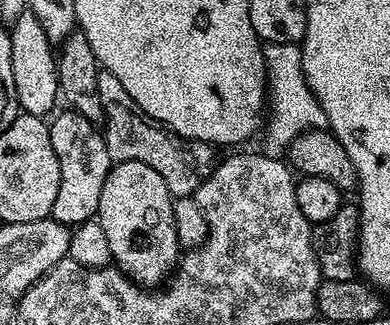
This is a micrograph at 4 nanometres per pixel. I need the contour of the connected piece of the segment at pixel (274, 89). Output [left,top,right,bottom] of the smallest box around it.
[262,44,327,150]

